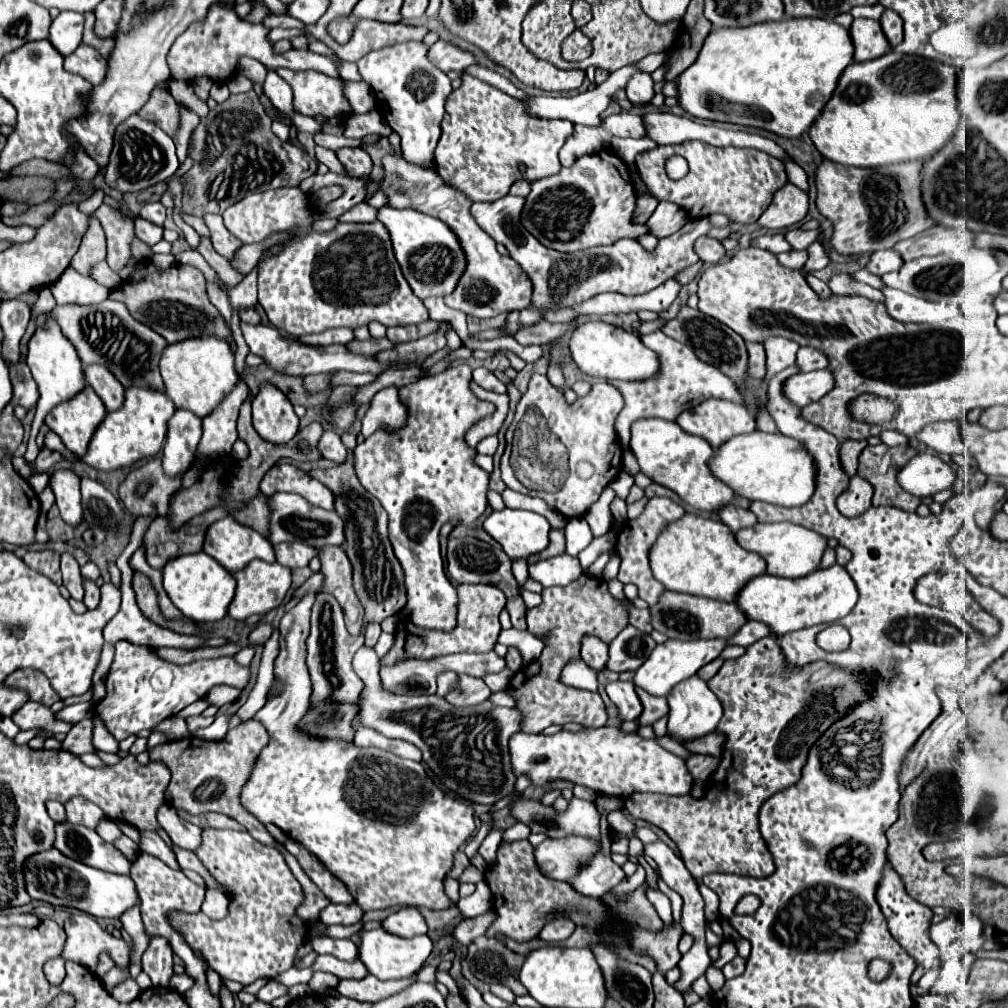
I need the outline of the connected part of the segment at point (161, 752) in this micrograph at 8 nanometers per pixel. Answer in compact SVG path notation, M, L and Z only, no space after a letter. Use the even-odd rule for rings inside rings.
M254 719L228 731L222 741L202 741L196 737L186 737L186 739L160 743L148 753L150 753L150 761L164 763L172 773L170 785L164 793L164 799L170 807L182 809L190 815L200 815L210 811L224 813L236 819L240 825L244 825L246 831L260 843L276 845L276 841L266 833L264 825L258 823L258 819L254 819L240 803L240 791L250 777L252 763L260 755L260 749L268 745L268 741L270 737L266 727Z

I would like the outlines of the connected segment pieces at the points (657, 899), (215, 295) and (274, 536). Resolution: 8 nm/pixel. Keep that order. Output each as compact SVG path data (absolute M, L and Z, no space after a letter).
M646 889L646 897L648 897L648 901L654 905L654 909L658 911L660 919L664 921L664 925L666 925L666 927L670 927L670 925L672 925L672 909L670 909L670 899L668 899L664 893L654 891L654 889Z
M206 283L206 291L208 291L208 299L210 299L210 303L220 311L220 315L224 317L224 321L226 321L226 325L228 325L228 329L230 329L230 339L232 339L230 349L232 349L232 353L236 353L236 341L234 341L234 337L232 337L232 327L230 327L232 305L228 303L228 295L226 295L224 291L220 291L220 287L216 287L214 283Z
M276 493L270 497L270 543L298 541L314 547L342 545L344 543L344 521L336 511L324 511L322 507L312 507L304 497L294 493Z

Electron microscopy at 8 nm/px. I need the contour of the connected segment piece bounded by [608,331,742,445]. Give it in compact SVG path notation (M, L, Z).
M654 331L654 333L644 335L642 343L658 355L658 363L660 363L658 375L652 379L644 379L644 381L616 381L616 379L608 381L618 391L622 391L622 397L624 397L624 409L620 411L620 415L616 419L616 433L618 433L618 439L622 445L628 445L630 425L636 419L662 417L662 419L674 421L682 411L692 409L710 397L742 403L742 397L740 397L736 385L720 369L716 369L708 363L702 363L690 351L690 347L666 337L662 331Z

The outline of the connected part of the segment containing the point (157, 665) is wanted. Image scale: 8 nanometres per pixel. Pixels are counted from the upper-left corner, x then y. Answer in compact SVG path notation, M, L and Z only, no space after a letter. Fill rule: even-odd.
M128 641L114 645L114 661L106 679L106 697L96 703L96 713L106 723L116 741L136 735L142 729L154 729L168 717L174 717L184 707L198 699L216 685L230 685L244 689L250 681L250 667L238 665L232 657L218 657L210 661L194 661L190 665L172 665L158 659L150 647L138 647Z

